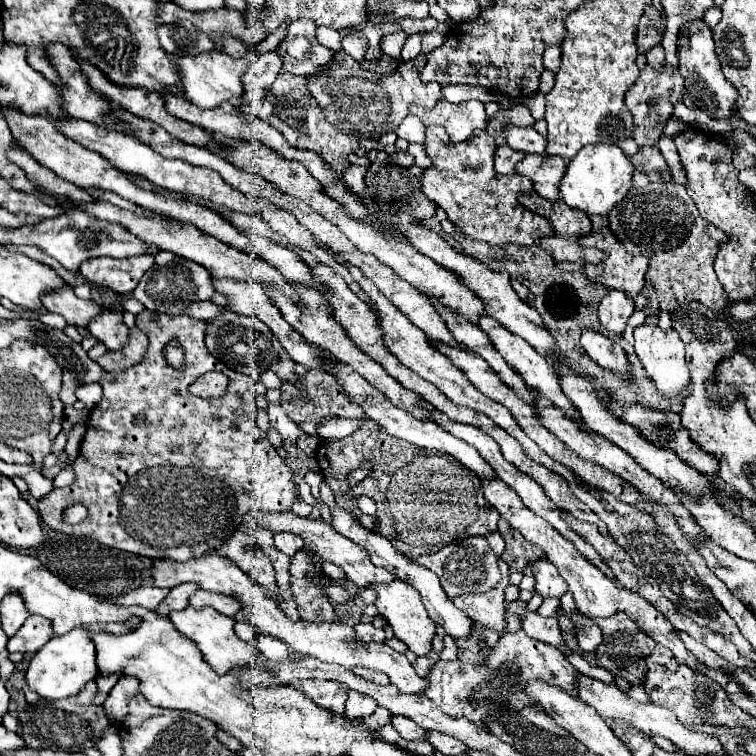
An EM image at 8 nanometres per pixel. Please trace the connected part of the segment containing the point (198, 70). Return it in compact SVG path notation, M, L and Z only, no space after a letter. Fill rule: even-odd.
M210 50L198 56L182 56L178 58L178 74L180 84L184 88L186 98L196 104L198 108L214 108L220 102L232 102L244 94L242 86L242 74L246 72L246 60L244 58L232 58L220 50Z

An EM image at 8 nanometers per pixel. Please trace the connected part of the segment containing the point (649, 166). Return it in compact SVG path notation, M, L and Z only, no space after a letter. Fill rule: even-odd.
M642 146L638 148L638 152L628 158L634 166L634 170L640 170L640 172L650 172L650 170L666 170L666 162L660 154L660 150L656 146Z

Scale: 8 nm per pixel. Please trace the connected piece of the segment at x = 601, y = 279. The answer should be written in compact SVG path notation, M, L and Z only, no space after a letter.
M602 228L586 238L580 238L582 246L594 246L608 254L608 258L600 264L586 264L584 274L588 280L602 284L610 290L620 290L628 296L636 296L644 286L646 274L646 258L630 256L624 246L610 234L610 230Z

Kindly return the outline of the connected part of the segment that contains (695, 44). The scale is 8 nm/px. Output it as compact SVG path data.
M704 20L688 22L680 26L678 34L678 60L680 60L680 74L684 78L684 86L694 102L696 108L704 110L708 116L714 118L728 118L734 112L734 102L738 98L738 92L734 86L724 78L720 70L720 62L716 58L715 43L713 40L712 30Z

